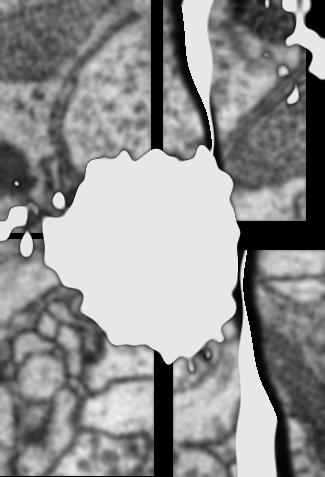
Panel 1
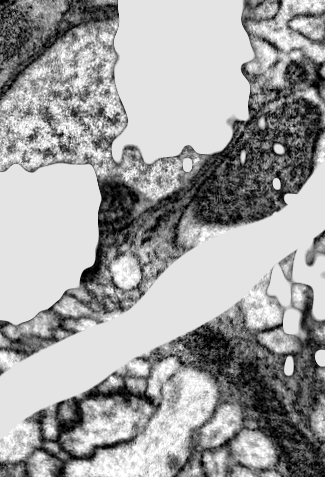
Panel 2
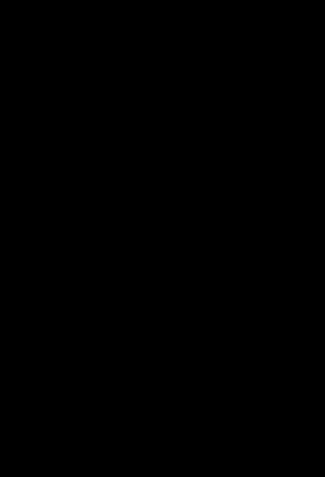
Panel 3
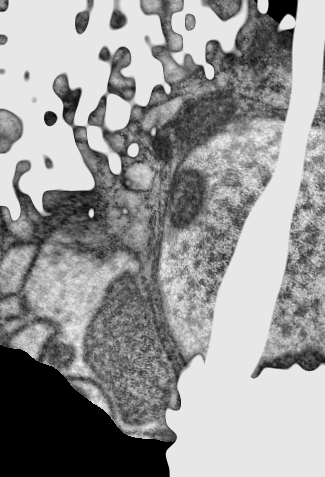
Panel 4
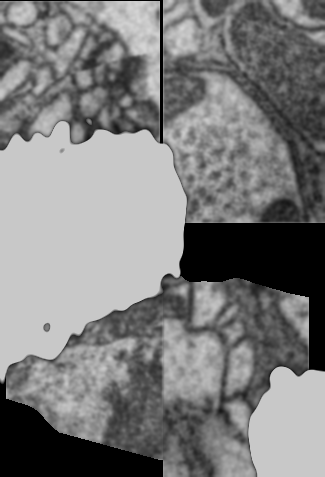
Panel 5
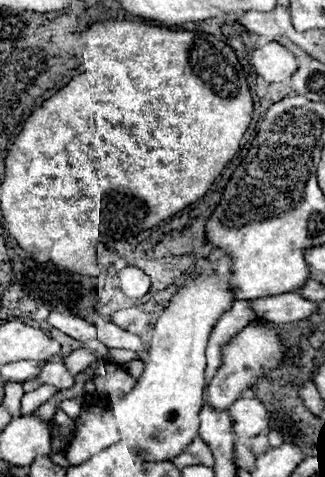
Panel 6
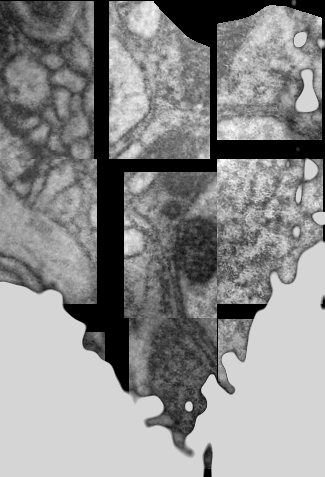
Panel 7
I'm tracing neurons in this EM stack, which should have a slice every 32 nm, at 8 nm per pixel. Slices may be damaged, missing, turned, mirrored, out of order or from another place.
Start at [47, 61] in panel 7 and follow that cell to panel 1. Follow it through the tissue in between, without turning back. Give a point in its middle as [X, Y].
[48, 326]

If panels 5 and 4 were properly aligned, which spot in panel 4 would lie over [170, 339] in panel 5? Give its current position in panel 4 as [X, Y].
[73, 323]

